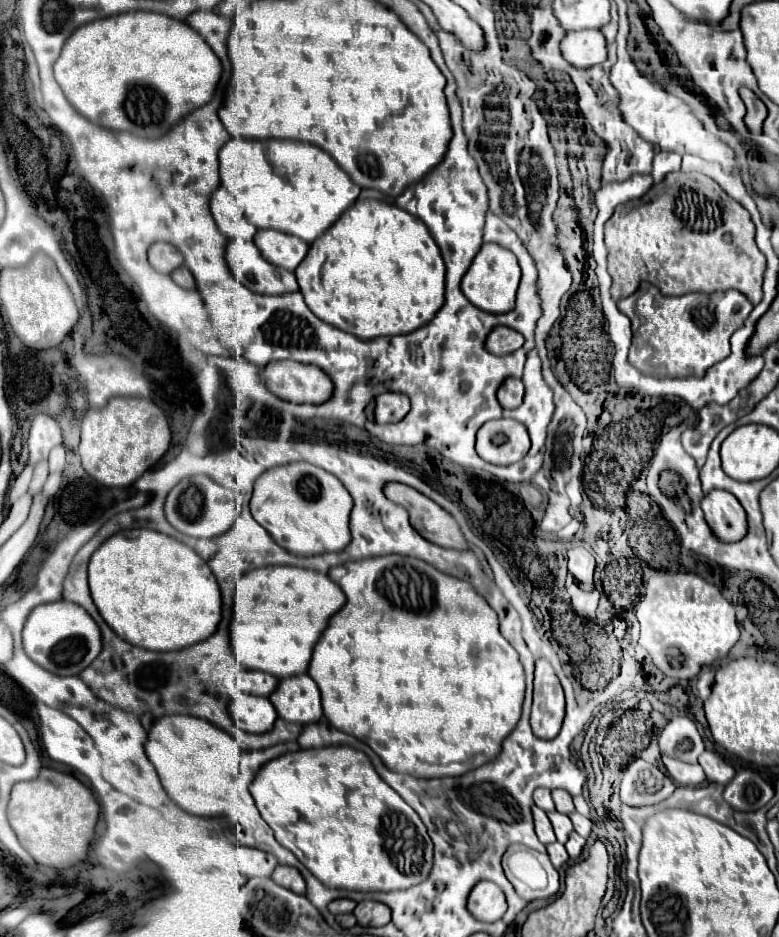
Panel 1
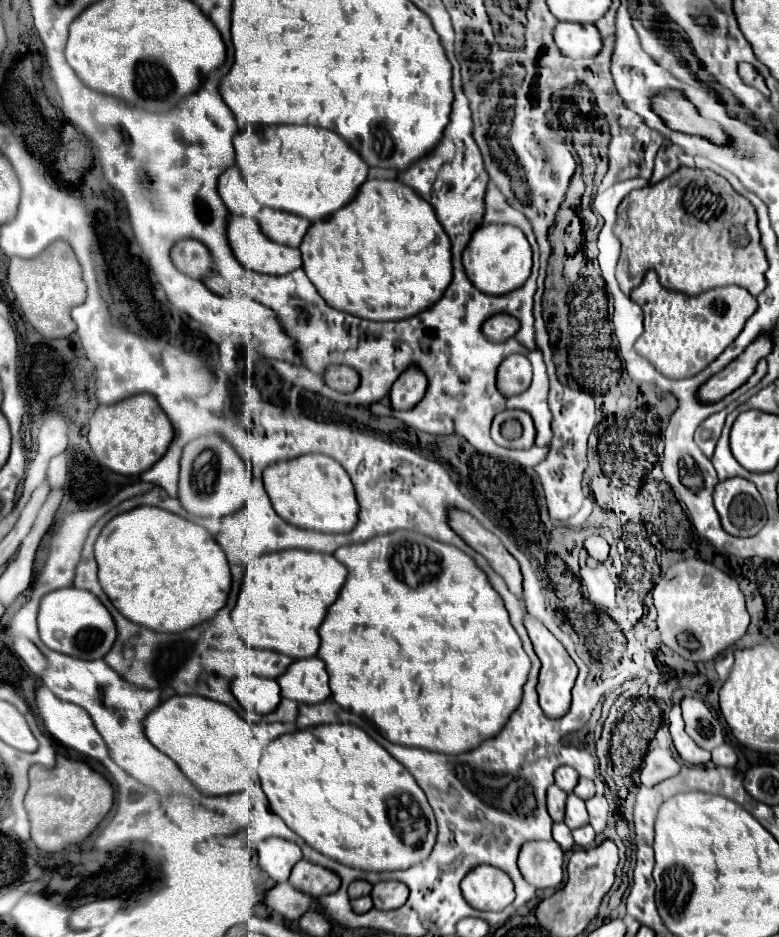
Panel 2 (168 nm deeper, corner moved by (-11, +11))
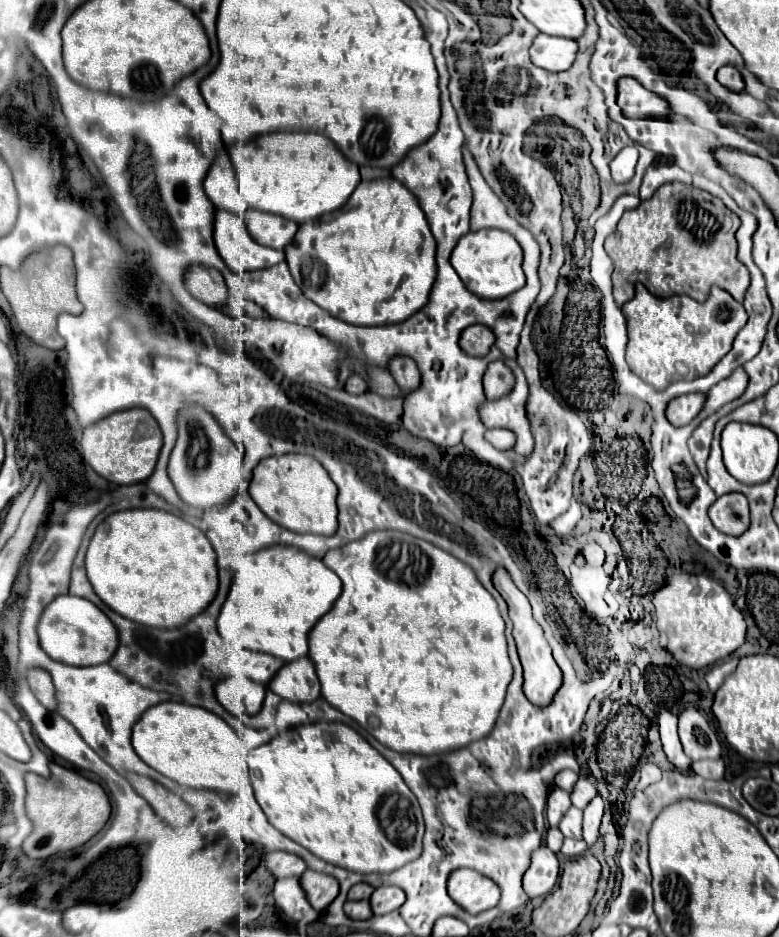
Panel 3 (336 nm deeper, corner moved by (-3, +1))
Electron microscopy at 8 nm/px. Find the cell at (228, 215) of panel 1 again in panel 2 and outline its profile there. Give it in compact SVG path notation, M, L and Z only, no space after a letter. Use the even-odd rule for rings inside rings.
M230 166L226 172L222 172L222 176L218 180L218 192L220 192L220 198L224 200L226 208L232 214L256 216L262 208L254 200L254 194L250 192L250 188L246 188L246 182L242 180L238 166Z

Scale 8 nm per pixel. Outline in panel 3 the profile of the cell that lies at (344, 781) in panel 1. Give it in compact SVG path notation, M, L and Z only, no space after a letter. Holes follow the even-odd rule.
M318 722L318 724L306 724L306 726L296 726L288 732L282 732L278 734L276 738L272 738L268 744L262 744L258 748L254 748L250 754L248 754L248 766L250 766L250 780L252 780L252 788L254 788L254 796L260 804L260 808L264 810L268 822L280 830L284 836L288 836L290 840L298 842L300 846L304 846L306 850L310 850L314 856L334 864L334 866L340 866L344 870L350 870L350 872L358 872L358 874L388 874L388 872L394 872L398 868L402 868L404 864L416 860L420 854L422 854L422 836L424 836L424 820L422 820L422 814L420 814L420 806L416 802L416 796L410 792L410 788L404 784L402 776L394 770L394 766L378 752L374 750L356 730L352 730L350 726L346 724L340 724L340 722L330 722L330 724L324 724L324 722Z

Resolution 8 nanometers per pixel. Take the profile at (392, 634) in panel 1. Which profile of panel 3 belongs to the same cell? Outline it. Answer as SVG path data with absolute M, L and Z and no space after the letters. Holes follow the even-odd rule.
M382 530L382 532L366 534L366 538L362 538L358 542L350 542L338 550L330 550L326 554L326 558L322 558L322 562L332 572L336 572L338 578L342 580L340 598L334 602L332 610L328 614L324 614L318 620L318 624L310 630L310 638L308 638L308 646L310 646L308 656L316 666L316 674L322 684L322 696L326 698L326 702L330 706L334 706L336 710L340 710L342 714L360 722L362 726L368 722L370 716L378 718L378 728L376 728L378 732L372 732L376 736L376 740L380 744L388 746L390 750L404 752L404 754L430 756L430 754L454 752L454 750L460 750L460 748L468 746L470 742L476 742L476 740L484 738L486 734L490 734L490 730L494 728L494 722L498 718L500 706L504 702L506 688L512 680L512 664L508 660L504 620L498 612L498 604L490 596L490 592L478 582L474 572L464 562L458 562L454 556L432 546L430 542L414 538L404 532L396 532L396 530Z

